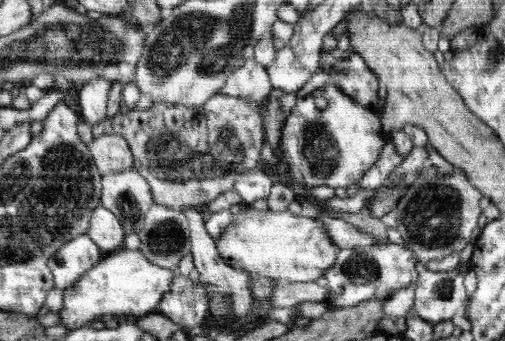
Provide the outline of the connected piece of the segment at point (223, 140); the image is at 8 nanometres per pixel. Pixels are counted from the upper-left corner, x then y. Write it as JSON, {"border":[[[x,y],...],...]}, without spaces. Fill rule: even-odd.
{"border":[[[216,93],[196,110],[184,105],[156,103],[146,111],[117,113],[99,124],[92,124],[91,129],[94,138],[102,134],[122,134],[128,140],[134,156],[133,168],[150,184],[154,203],[184,211],[214,201],[218,195],[234,188],[241,173],[259,169],[262,132],[265,130],[262,110],[263,106],[258,104]]]}

